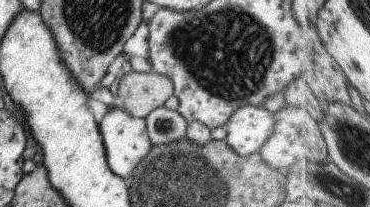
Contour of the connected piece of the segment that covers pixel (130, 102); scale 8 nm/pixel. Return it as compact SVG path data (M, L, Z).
M130 71L118 83L116 100L121 109L136 118L145 118L150 111L163 106L173 91L168 76L156 72Z

